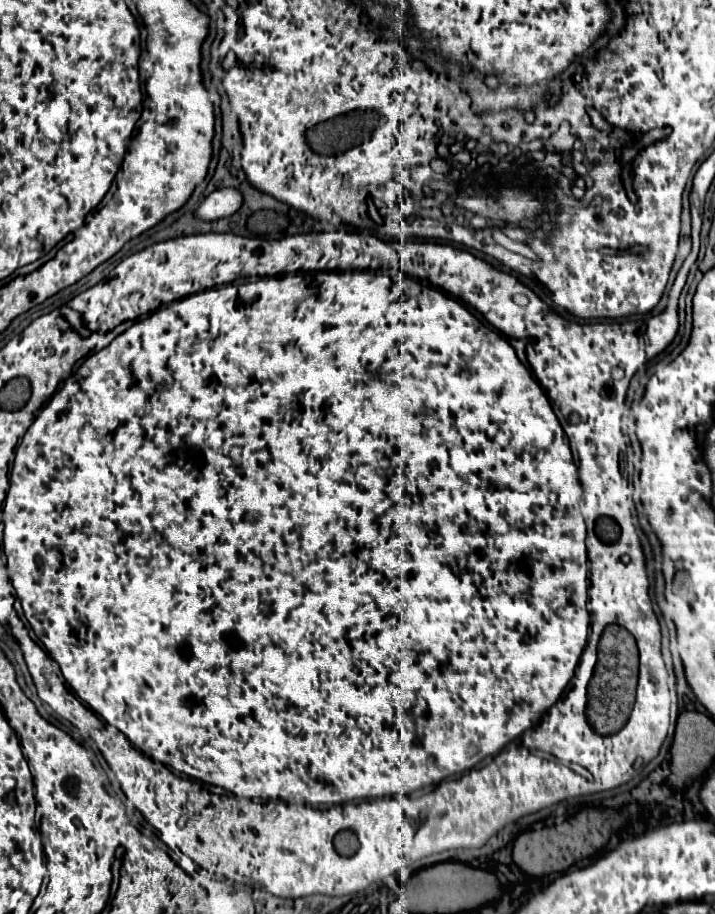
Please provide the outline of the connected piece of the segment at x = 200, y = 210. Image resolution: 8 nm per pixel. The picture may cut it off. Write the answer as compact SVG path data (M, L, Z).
M217 189L199 203L199 207L195 209L193 215L199 221L217 221L223 217L231 217L239 209L239 203L243 203L239 191Z

